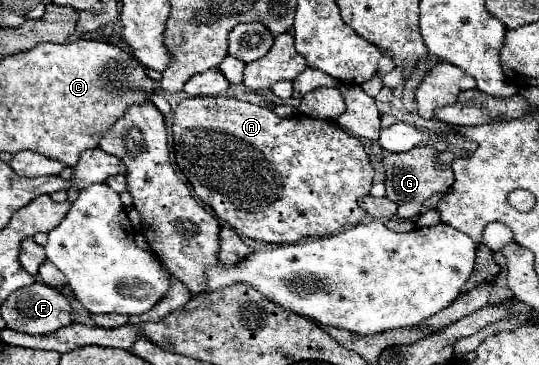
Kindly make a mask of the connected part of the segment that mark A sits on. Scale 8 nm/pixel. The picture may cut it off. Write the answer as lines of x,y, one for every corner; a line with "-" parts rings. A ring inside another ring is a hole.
195,96
195,98
185,98
181,100
181,104
175,110
175,120
173,120
173,140
175,140
175,158
179,168
183,170
183,174
187,176
187,180
191,182
195,194
213,208
213,212
227,222
231,228
235,228
239,234
247,236
247,238
255,238
261,242
269,242
269,244
289,244
289,242
299,242
303,238
309,236
329,236
329,234
337,234
349,226
361,224
367,220
367,214
359,208
357,200
369,194
373,176
375,176
375,168
371,166
371,158
365,152
363,144
359,138
355,138
353,134
345,132
337,122
329,122
329,120
315,120
309,116
301,116
295,114
291,118
279,118
273,114
273,110
265,108
265,106
255,106
249,102
241,102
235,98
213,98
213,96

